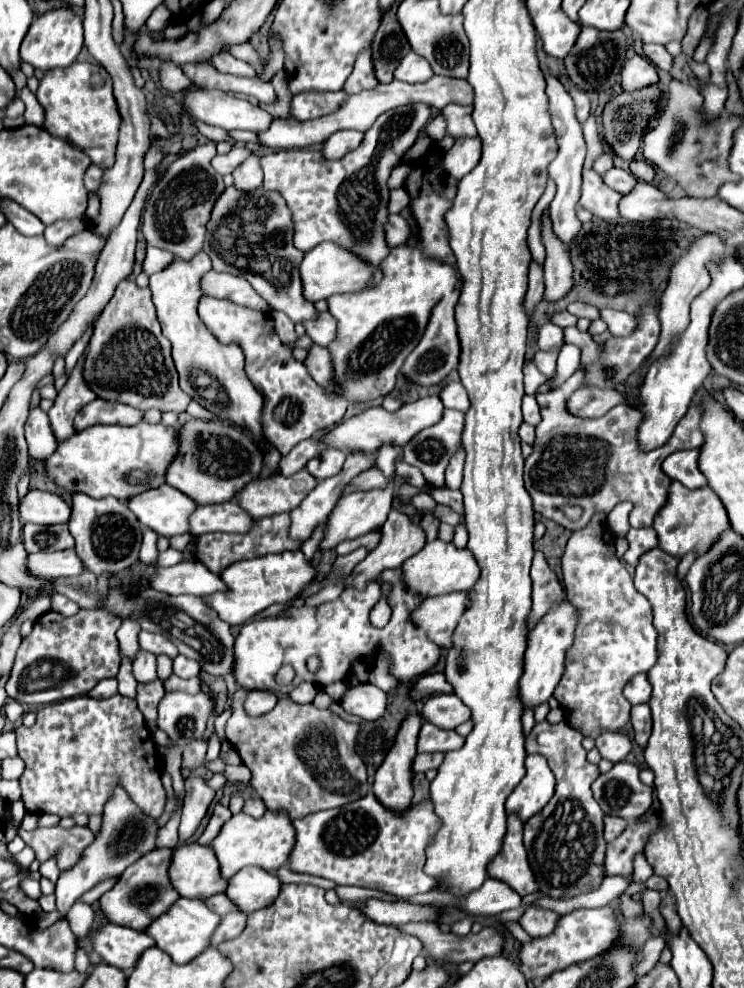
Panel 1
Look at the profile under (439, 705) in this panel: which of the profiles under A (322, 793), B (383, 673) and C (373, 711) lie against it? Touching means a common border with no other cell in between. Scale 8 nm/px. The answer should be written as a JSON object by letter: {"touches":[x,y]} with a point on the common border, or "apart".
{"A":"apart","B":"apart","C":"apart"}

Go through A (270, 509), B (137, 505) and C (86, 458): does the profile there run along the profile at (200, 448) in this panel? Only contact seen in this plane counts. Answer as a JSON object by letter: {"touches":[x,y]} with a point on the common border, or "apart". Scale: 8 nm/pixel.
{"A":{"touches":[246,485]},"B":{"touches":[183,492]},"C":{"touches":[176,455]}}

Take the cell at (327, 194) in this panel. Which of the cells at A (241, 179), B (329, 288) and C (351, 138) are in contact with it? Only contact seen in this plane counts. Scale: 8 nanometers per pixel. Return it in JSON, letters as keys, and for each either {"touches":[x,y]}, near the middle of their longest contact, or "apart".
{"A":{"touches":[261,169]},"B":{"touches":[345,247]},"C":{"touches":[344,155]}}

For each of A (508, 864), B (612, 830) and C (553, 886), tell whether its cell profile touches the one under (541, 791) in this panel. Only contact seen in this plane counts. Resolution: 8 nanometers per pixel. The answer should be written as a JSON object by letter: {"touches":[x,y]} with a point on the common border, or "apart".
{"A":{"touches":[519,816]},"B":"apart","C":{"touches":[554,782]}}

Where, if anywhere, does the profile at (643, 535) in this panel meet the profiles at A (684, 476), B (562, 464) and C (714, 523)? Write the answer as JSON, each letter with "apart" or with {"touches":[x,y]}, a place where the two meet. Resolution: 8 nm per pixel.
{"A":"apart","B":{"touches":[641,527]},"C":{"touches":[656,535]}}

